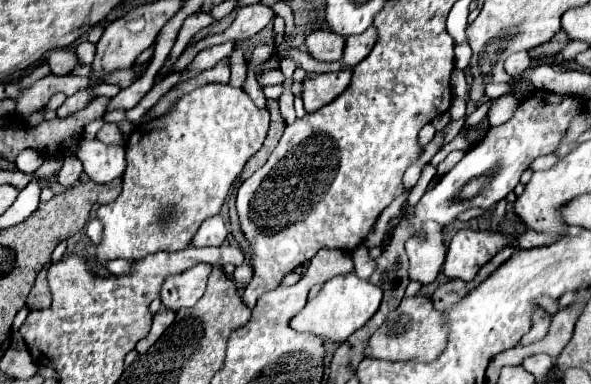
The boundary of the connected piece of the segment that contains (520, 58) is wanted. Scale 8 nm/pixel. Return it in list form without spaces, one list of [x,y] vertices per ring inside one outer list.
[[[517,52],[517,54],[511,54],[507,60],[505,60],[505,72],[511,76],[511,78],[517,78],[521,72],[525,72],[529,68],[529,54],[527,52]]]

